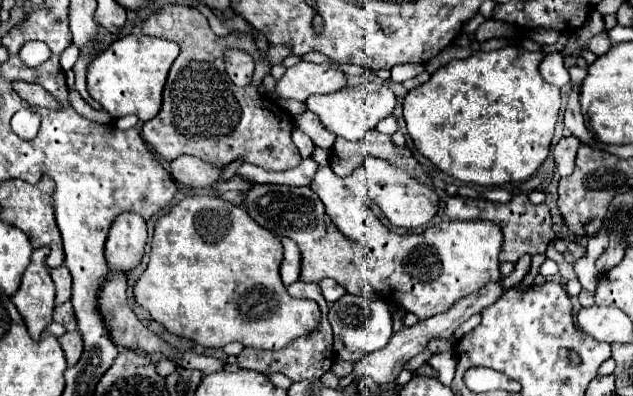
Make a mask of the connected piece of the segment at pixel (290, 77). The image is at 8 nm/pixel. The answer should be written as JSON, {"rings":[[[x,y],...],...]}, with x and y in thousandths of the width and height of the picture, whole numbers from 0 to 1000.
{"rings":[[[469,159],[438,205],[434,230],[447,250],[485,255],[491,240],[517,240],[548,215],[548,189],[523,159]]]}

